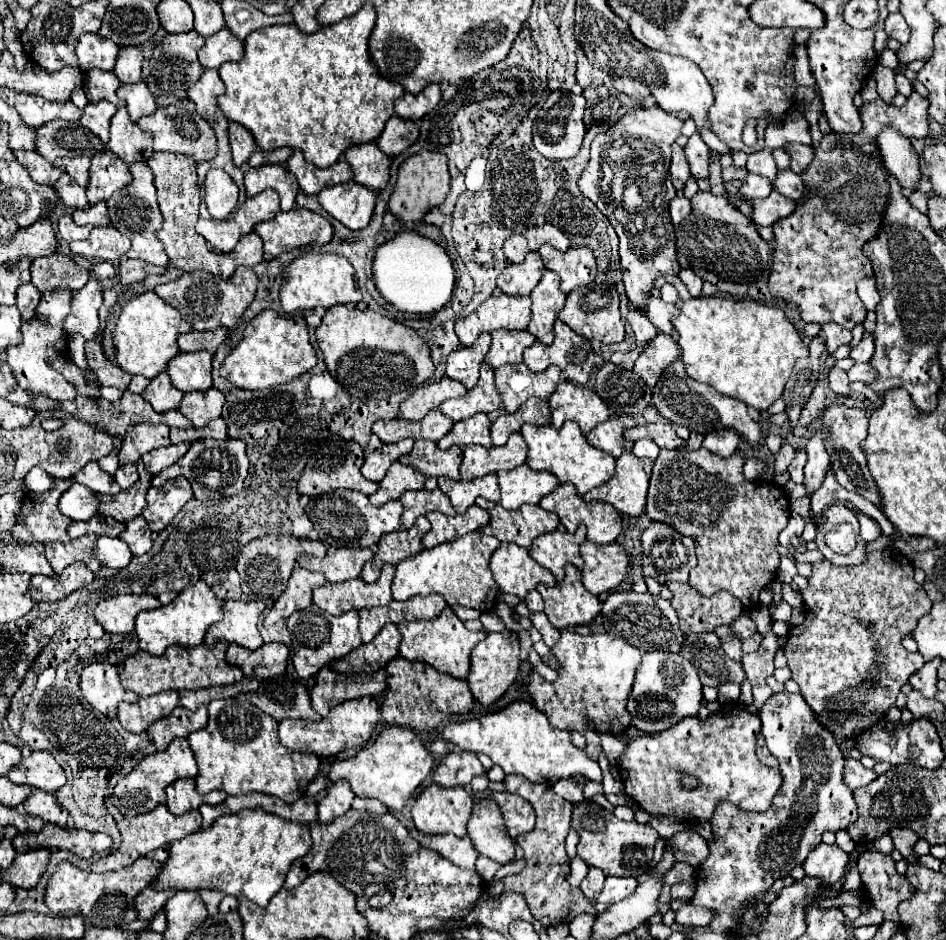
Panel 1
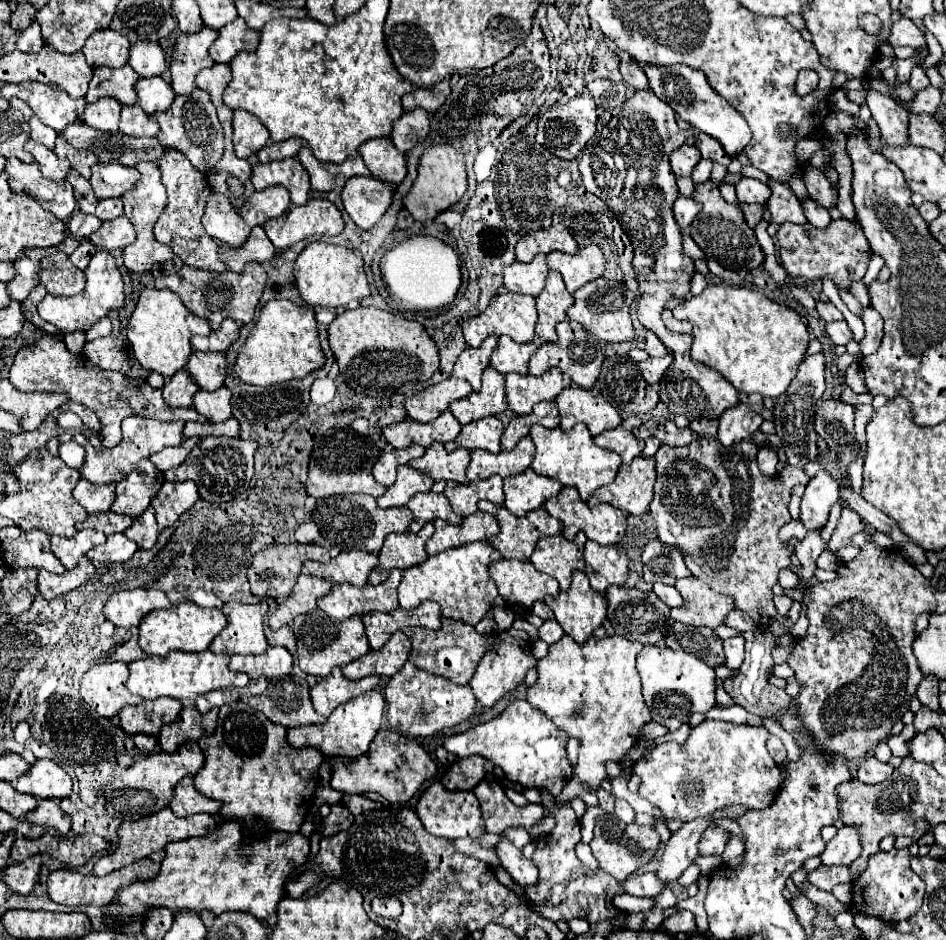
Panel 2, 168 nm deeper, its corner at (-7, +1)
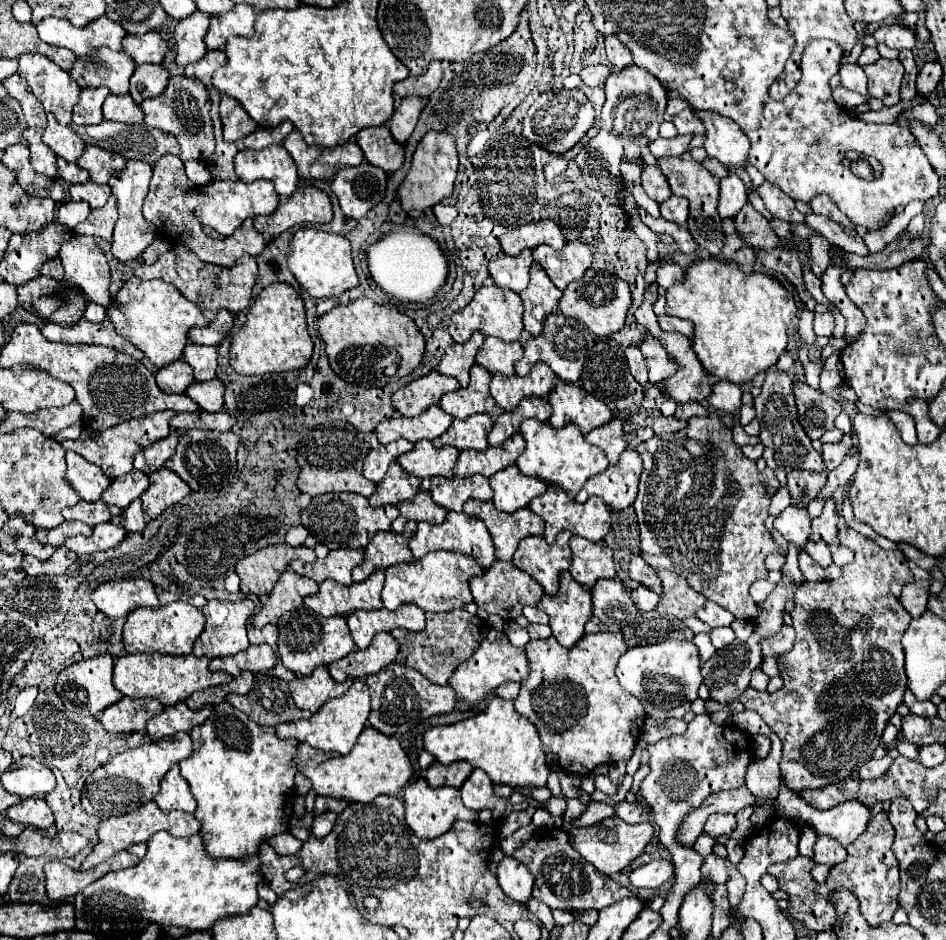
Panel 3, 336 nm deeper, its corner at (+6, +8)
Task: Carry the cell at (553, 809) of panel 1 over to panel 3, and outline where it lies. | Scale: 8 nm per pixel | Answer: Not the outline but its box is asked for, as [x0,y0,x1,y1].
[512,830,638,912]

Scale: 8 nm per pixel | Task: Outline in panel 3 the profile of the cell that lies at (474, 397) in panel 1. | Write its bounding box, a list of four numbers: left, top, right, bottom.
[440,364,496,418]

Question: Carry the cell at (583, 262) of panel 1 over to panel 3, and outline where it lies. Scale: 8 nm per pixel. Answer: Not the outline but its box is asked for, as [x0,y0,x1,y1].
[532,240,592,290]

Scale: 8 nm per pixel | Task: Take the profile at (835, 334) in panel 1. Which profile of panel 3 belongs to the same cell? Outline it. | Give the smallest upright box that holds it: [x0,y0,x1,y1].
[814,312,834,336]

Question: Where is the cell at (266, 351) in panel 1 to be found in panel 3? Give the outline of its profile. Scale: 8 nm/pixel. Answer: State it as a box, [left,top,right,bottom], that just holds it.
[230,284,312,374]

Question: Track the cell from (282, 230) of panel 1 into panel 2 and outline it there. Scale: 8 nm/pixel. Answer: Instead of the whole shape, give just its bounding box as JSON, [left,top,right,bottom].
[263,199,345,251]

